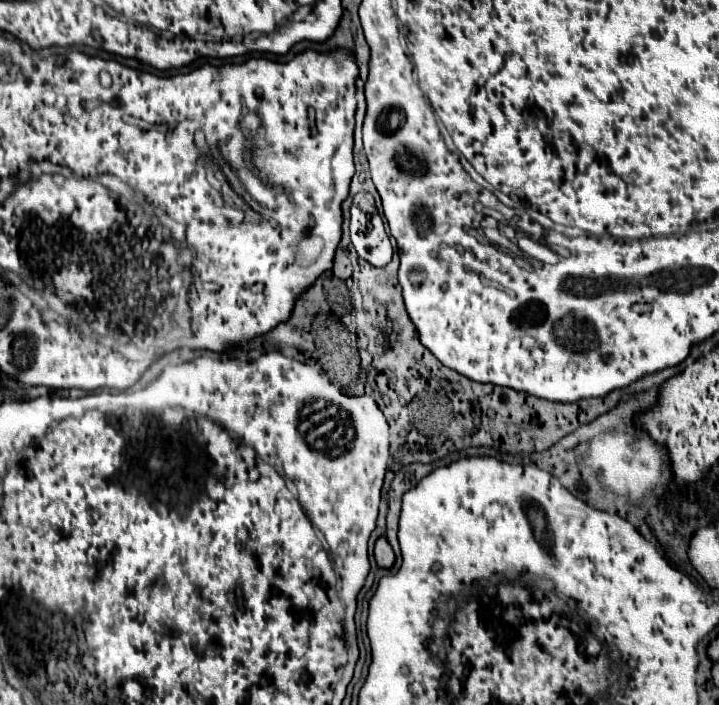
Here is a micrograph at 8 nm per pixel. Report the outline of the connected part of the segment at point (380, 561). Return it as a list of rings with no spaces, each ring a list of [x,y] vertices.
[[[385,537],[377,539],[377,543],[375,543],[375,561],[379,567],[385,567],[385,569],[391,569],[395,563],[395,553]]]

